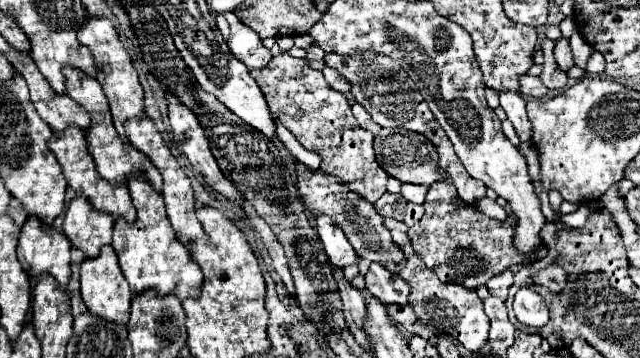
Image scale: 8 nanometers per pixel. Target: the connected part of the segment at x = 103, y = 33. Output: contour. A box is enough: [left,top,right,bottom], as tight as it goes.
[78,19,144,143]

